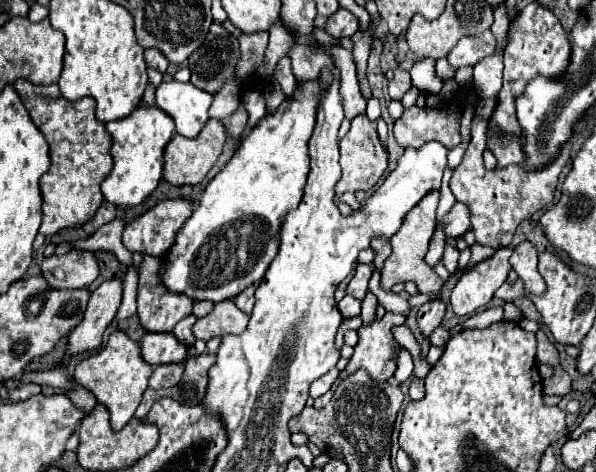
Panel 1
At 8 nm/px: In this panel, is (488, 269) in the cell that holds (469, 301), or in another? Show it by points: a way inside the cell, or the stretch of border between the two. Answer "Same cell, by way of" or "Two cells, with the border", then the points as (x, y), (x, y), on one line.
Same cell, by way of (485, 287)

